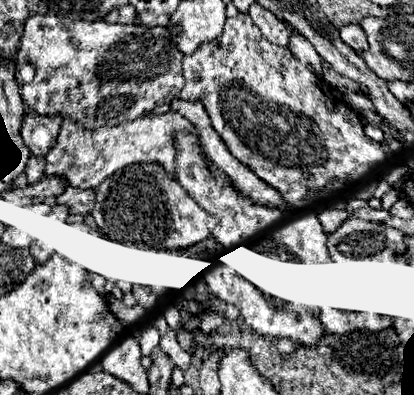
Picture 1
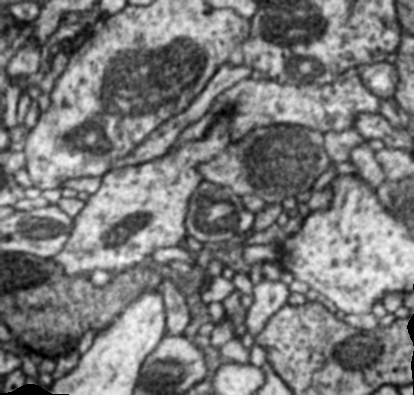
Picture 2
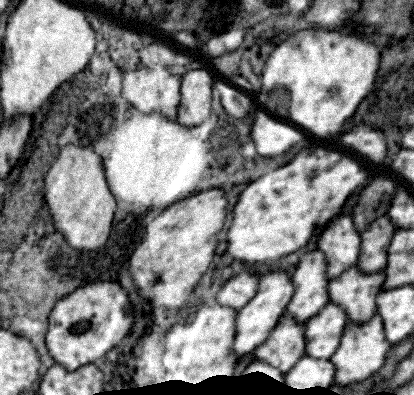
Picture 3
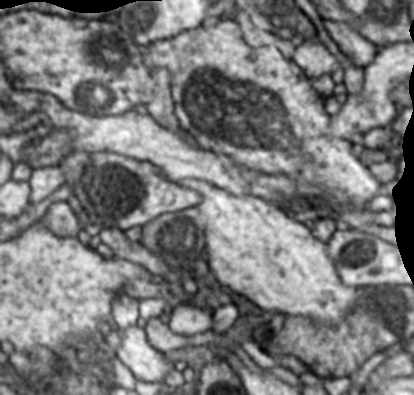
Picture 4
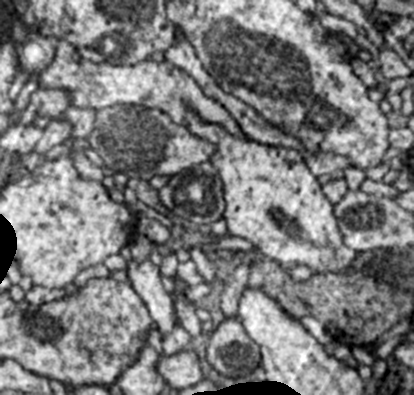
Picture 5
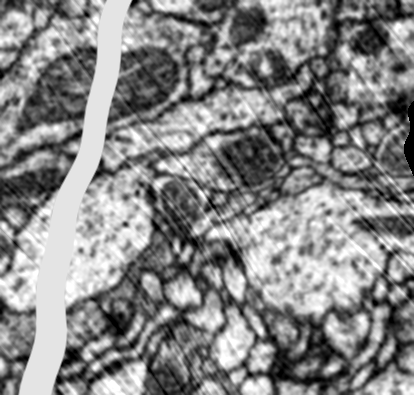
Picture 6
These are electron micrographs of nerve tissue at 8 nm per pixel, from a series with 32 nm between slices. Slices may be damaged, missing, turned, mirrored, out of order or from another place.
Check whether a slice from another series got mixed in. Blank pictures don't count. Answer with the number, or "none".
3

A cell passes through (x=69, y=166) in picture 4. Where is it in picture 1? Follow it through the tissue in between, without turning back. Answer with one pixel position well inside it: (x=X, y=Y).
(x=83, y=201)

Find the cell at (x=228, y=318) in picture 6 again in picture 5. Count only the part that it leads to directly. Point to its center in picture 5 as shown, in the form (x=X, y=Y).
(x=146, y=279)

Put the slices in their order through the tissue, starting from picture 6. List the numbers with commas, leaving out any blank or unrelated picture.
6, 4, 5, 2, 1

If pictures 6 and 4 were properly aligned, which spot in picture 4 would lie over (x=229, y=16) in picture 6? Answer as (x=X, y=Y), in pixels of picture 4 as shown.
(x=128, y=39)

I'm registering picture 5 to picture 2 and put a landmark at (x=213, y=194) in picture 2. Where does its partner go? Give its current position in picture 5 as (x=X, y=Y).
(x=196, y=176)

